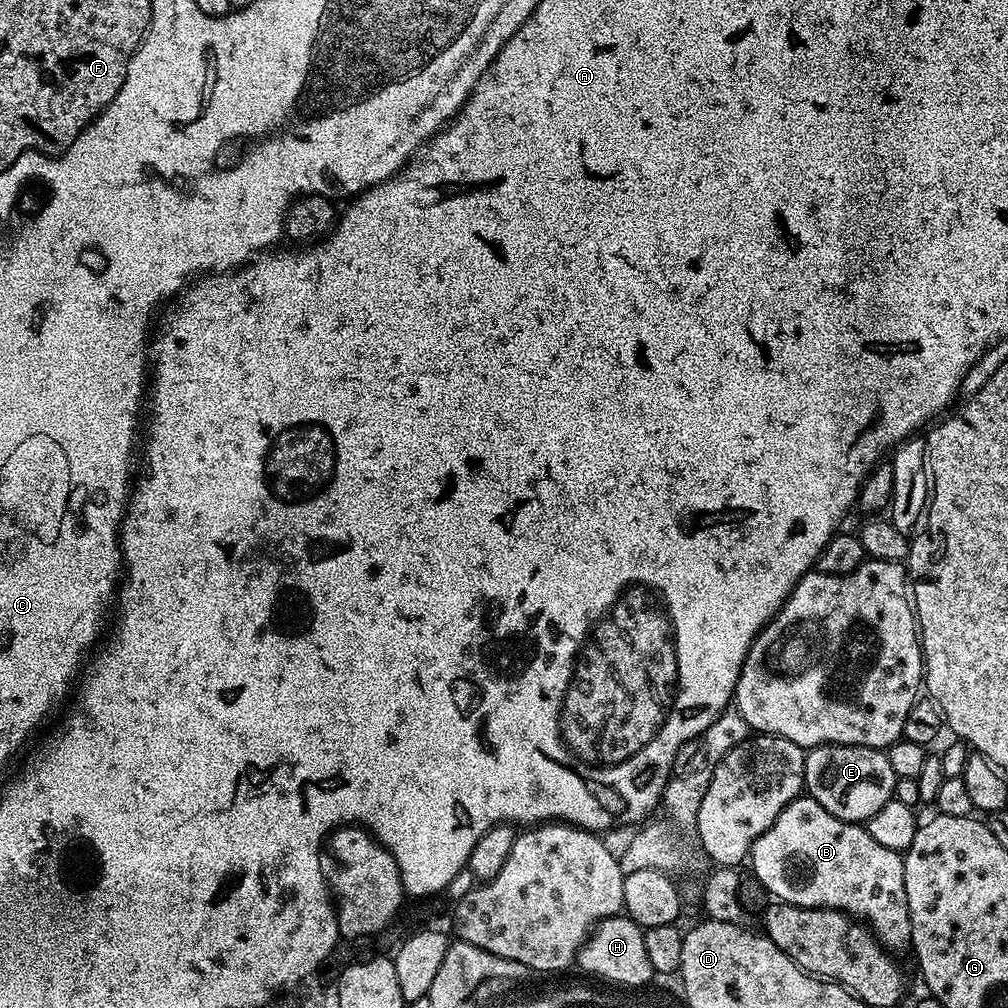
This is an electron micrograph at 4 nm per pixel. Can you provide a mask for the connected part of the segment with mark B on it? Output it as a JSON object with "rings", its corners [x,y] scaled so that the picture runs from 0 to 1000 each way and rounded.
{"rings":[[[795,788],[746,837],[744,865],[771,894],[797,901],[826,901],[856,915],[886,945],[905,936],[903,899],[899,895],[896,848],[863,831],[857,817],[827,812],[811,794]]]}

